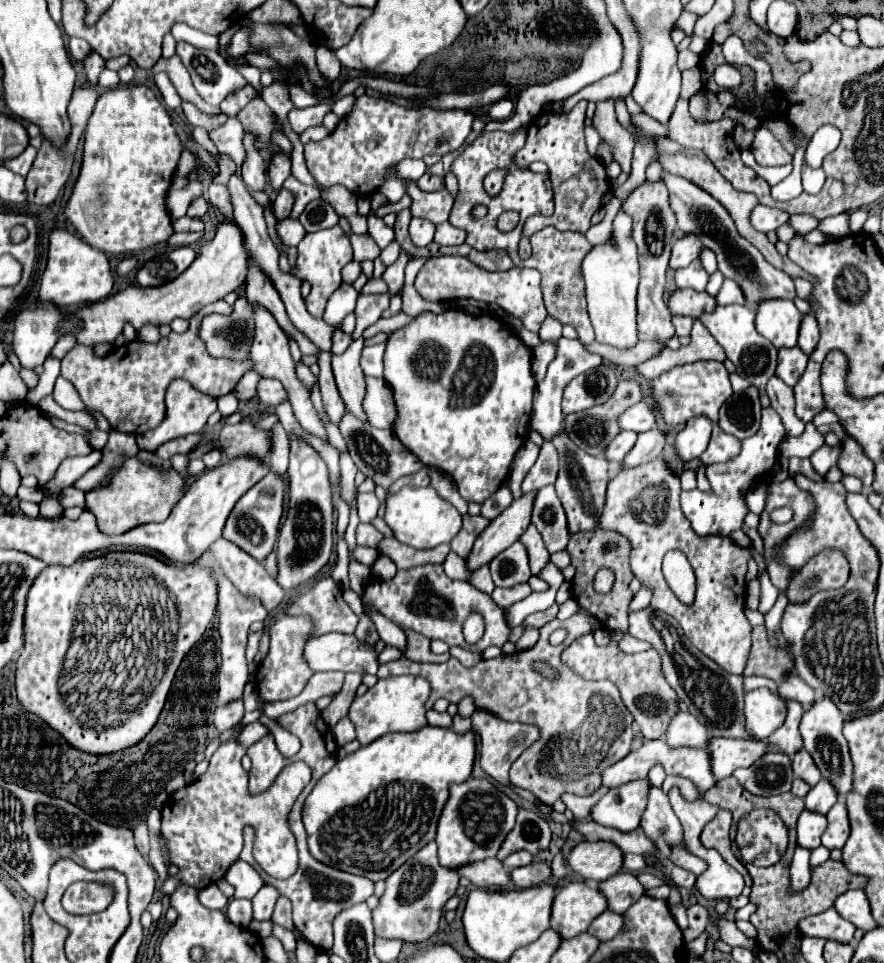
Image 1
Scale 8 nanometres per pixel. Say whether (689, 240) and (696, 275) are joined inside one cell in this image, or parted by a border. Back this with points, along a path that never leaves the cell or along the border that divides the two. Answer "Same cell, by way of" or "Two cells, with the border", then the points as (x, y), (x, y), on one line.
Two cells, with the border (673, 273), (678, 269), (687, 267), (692, 261), (699, 258)

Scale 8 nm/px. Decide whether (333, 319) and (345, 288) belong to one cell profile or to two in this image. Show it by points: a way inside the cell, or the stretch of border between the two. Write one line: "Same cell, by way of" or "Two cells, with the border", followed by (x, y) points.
Same cell, by way of (342, 304)

